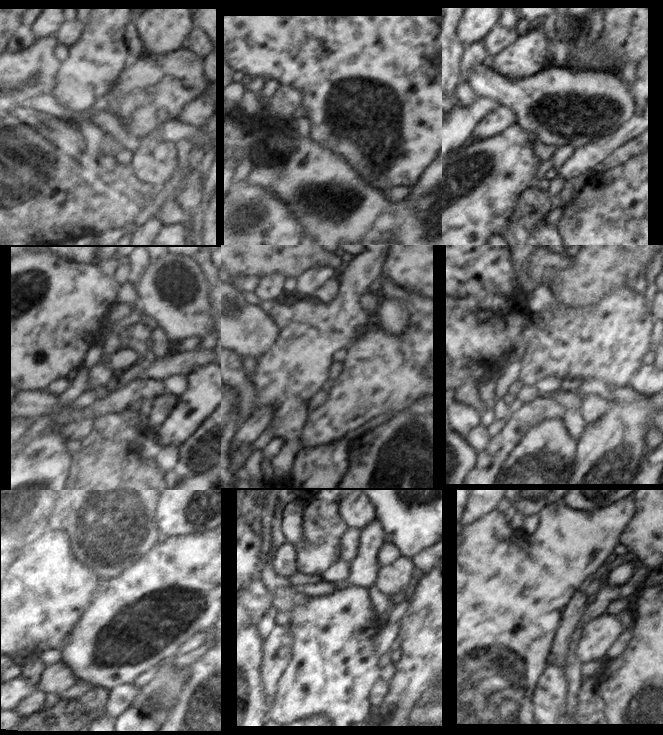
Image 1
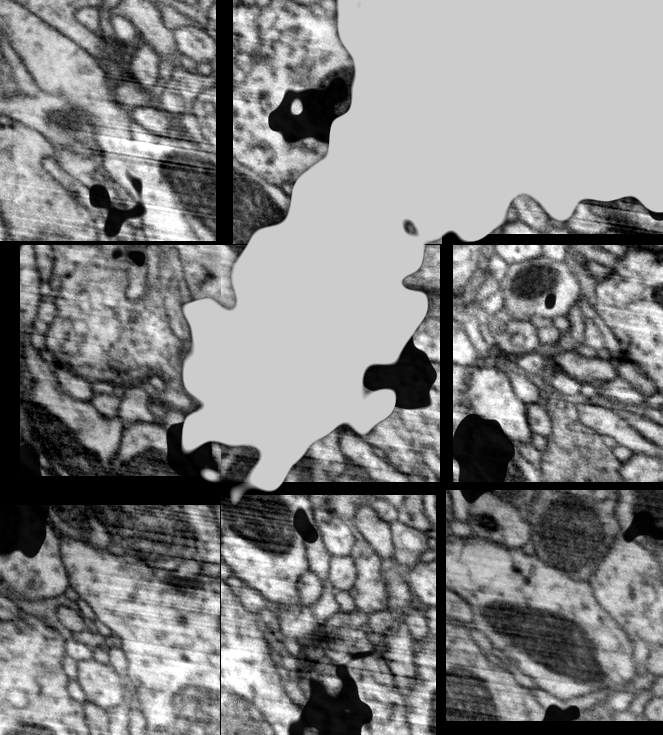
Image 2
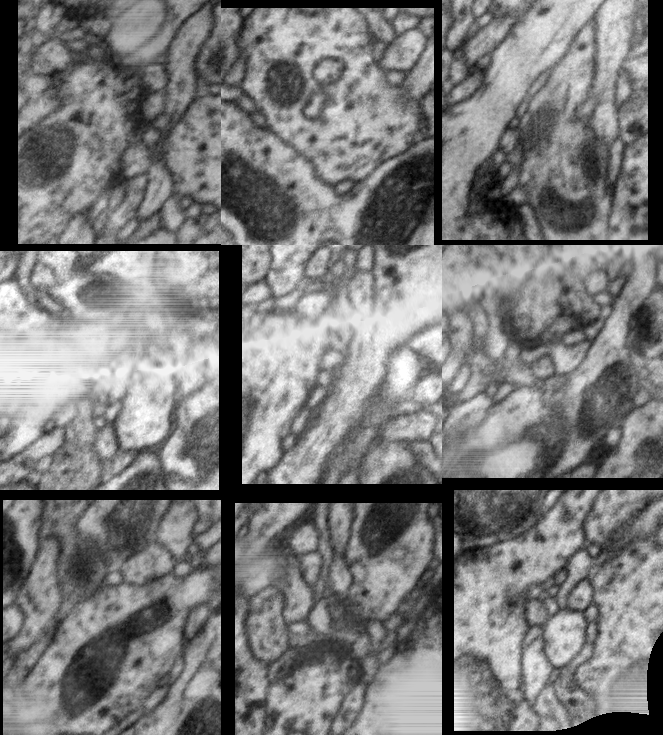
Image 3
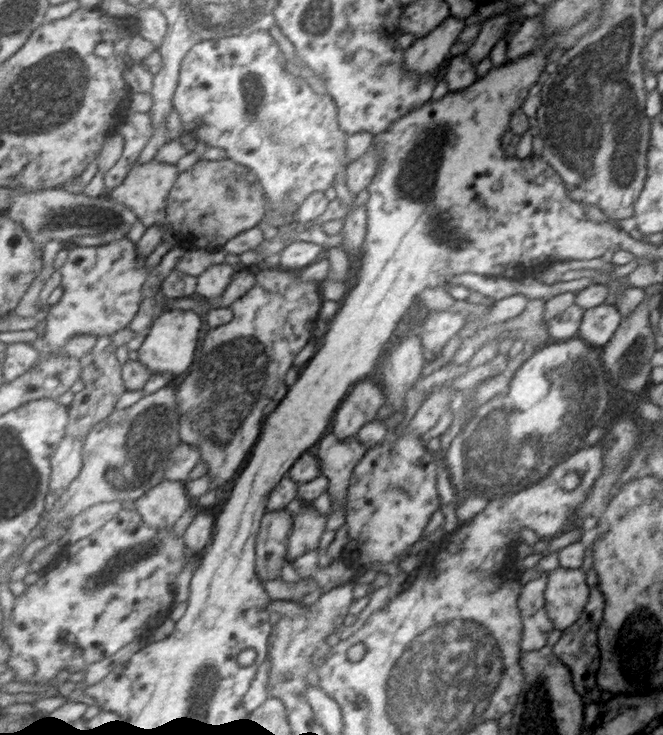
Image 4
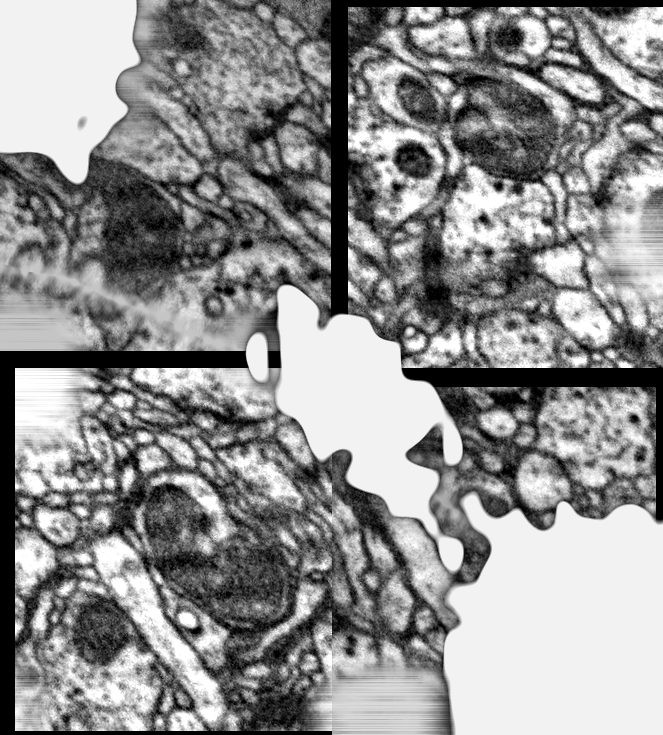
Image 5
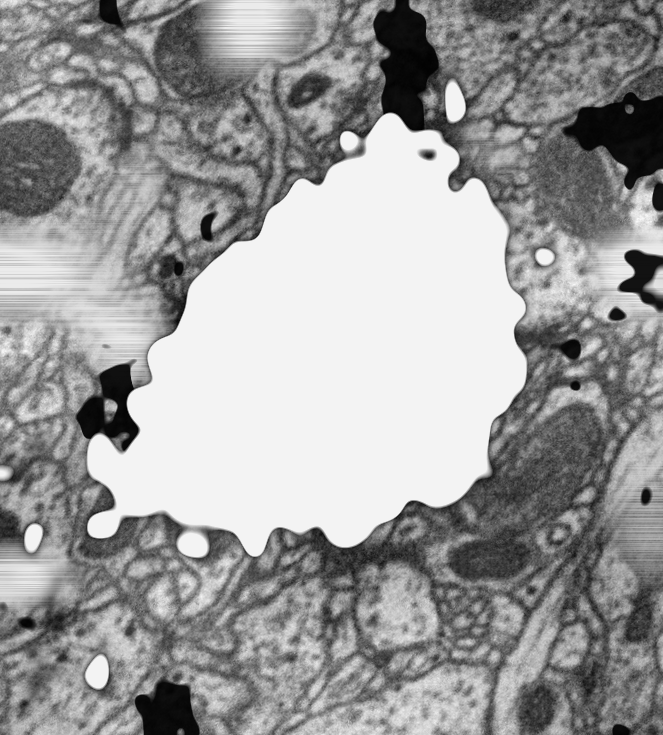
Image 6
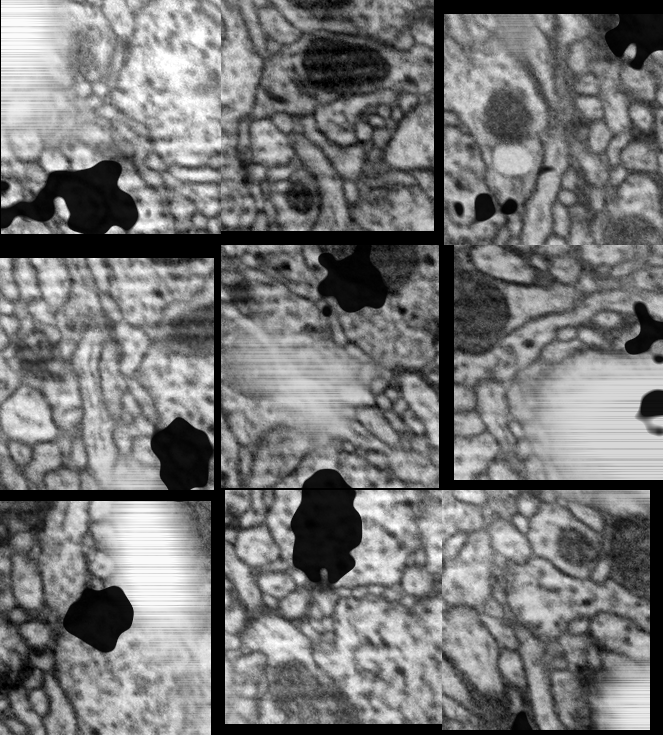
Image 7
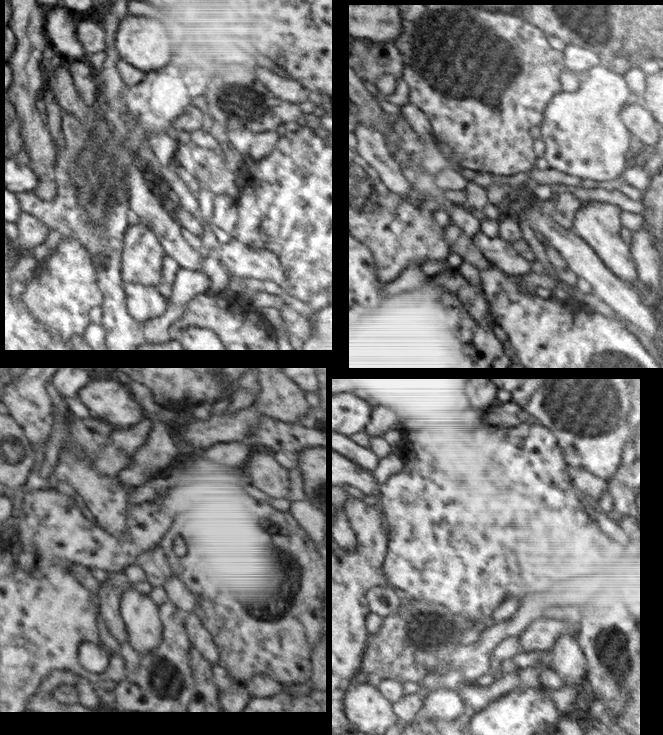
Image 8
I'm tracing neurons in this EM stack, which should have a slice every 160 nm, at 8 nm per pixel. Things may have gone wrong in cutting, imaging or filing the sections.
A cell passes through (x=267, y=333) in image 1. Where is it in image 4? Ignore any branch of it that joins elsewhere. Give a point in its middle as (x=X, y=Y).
(x=212, y=283)

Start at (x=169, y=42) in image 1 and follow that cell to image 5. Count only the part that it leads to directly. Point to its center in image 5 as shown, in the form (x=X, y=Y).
(x=586, y=90)

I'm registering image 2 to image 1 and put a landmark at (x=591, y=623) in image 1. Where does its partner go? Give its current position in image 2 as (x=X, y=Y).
(x=101, y=669)

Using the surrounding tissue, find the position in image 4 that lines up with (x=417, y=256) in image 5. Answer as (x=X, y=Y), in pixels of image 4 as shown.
(x=318, y=116)

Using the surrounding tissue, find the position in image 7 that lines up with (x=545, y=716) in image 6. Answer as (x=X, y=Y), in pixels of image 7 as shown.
(x=291, y=221)

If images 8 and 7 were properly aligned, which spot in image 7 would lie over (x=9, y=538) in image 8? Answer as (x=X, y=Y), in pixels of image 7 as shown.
(x=575, y=639)

